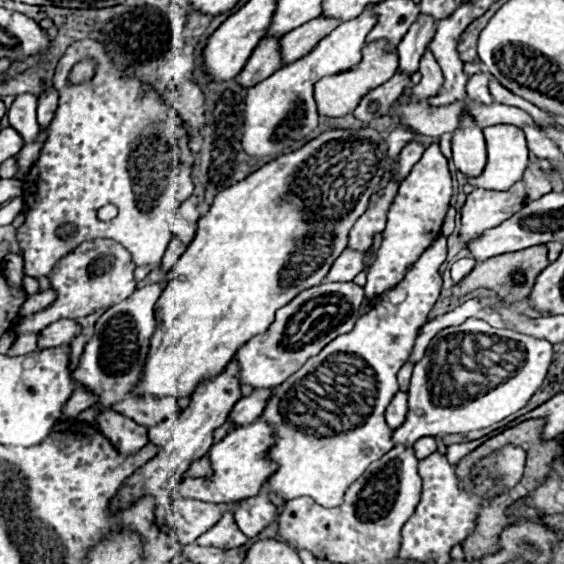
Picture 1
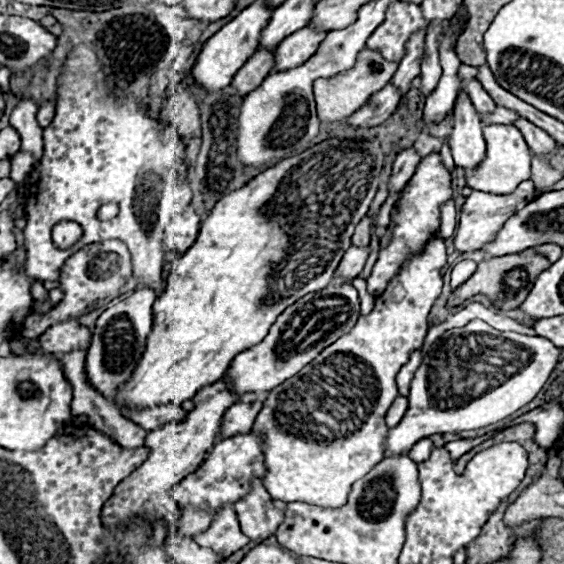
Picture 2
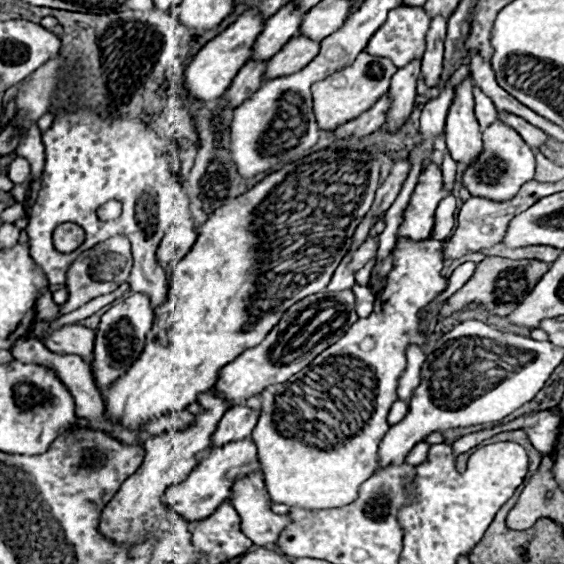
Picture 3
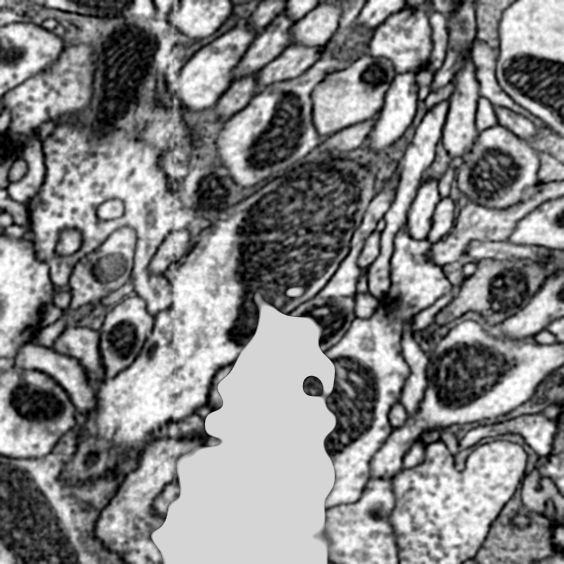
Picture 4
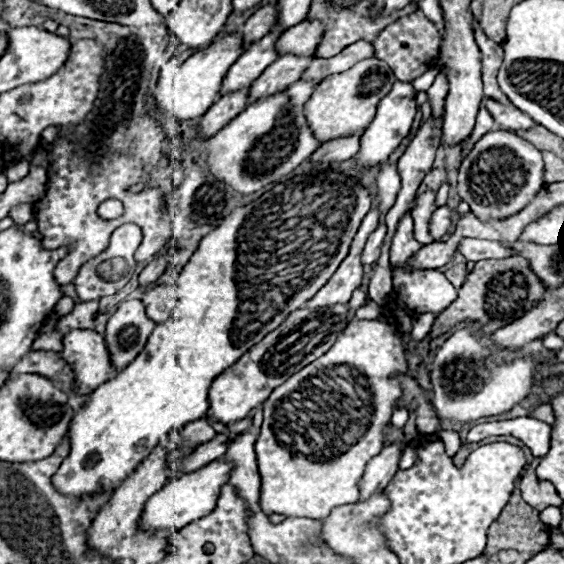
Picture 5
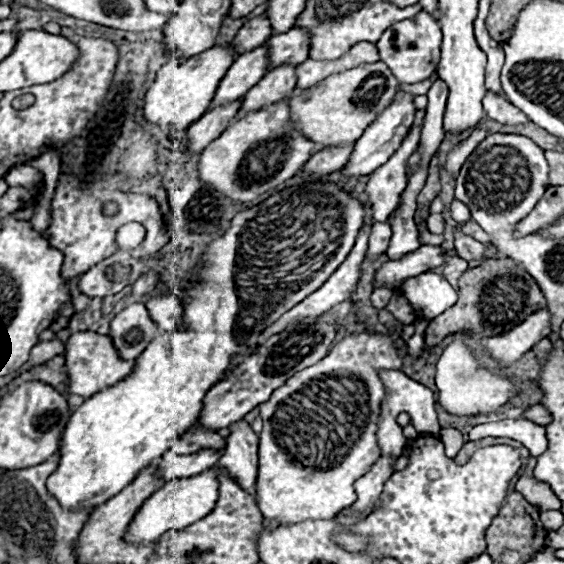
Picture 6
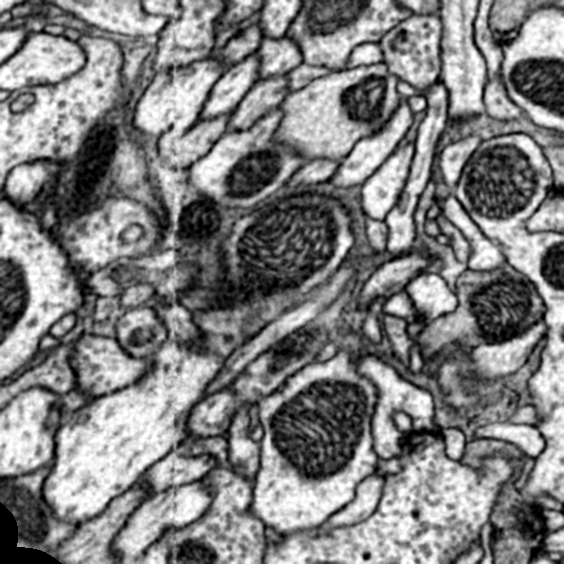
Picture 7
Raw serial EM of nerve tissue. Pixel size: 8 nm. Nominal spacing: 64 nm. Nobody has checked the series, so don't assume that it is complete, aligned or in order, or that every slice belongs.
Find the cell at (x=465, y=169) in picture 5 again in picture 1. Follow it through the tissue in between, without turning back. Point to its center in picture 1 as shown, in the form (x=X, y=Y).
(x=508, y=155)

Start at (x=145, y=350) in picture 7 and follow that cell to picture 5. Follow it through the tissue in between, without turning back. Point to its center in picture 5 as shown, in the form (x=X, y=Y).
(x=127, y=331)

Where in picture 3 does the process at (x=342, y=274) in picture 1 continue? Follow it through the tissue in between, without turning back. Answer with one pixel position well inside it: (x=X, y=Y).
(x=360, y=257)

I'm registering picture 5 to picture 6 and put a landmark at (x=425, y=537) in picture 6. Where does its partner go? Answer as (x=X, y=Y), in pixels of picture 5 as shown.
(x=425, y=537)

